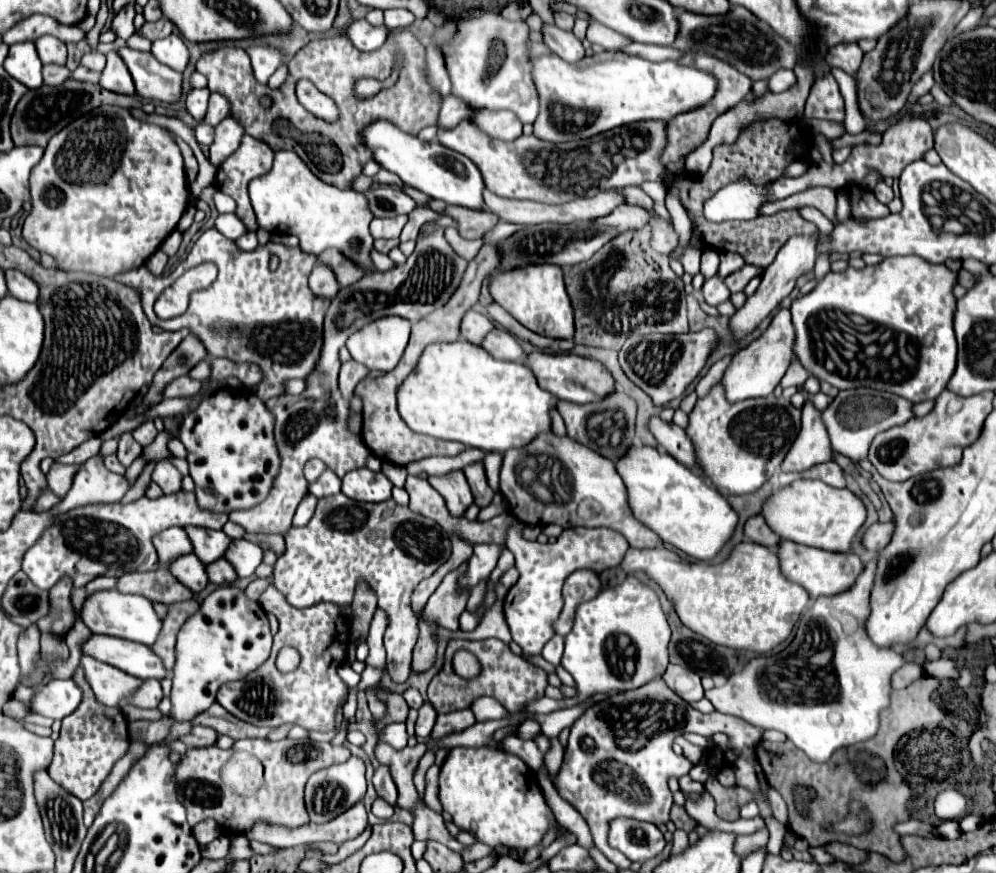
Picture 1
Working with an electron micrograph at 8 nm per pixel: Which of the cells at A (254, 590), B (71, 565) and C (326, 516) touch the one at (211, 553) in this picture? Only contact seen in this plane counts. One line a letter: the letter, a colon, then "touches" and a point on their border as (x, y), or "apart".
A: apart
B: touches (202, 528)
C: apart

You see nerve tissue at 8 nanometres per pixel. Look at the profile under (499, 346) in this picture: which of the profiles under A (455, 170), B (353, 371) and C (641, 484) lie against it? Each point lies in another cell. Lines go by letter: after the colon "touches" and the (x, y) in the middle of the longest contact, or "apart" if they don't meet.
A: apart
B: apart
C: apart

